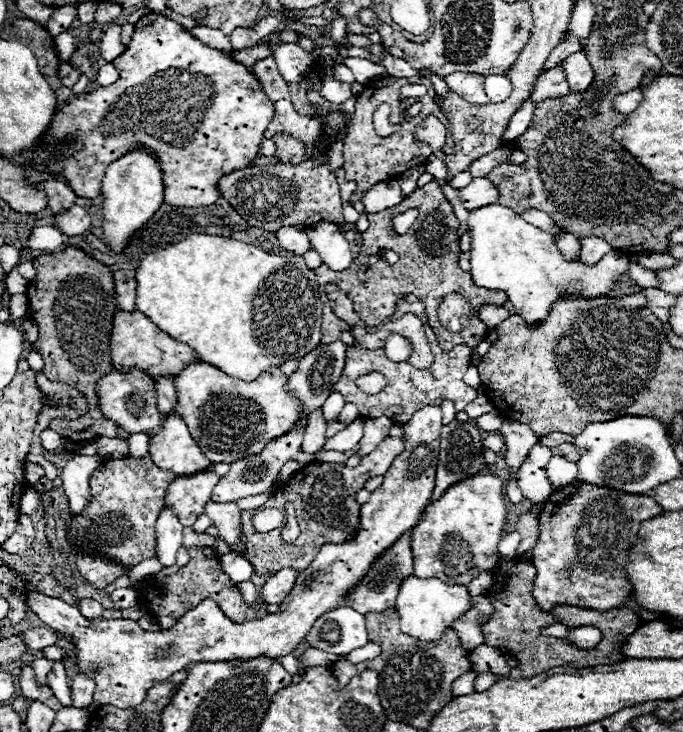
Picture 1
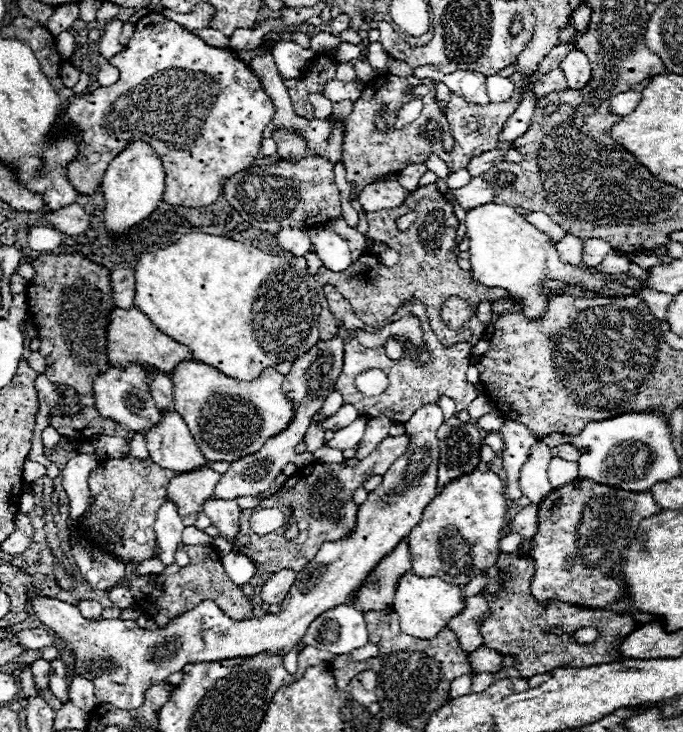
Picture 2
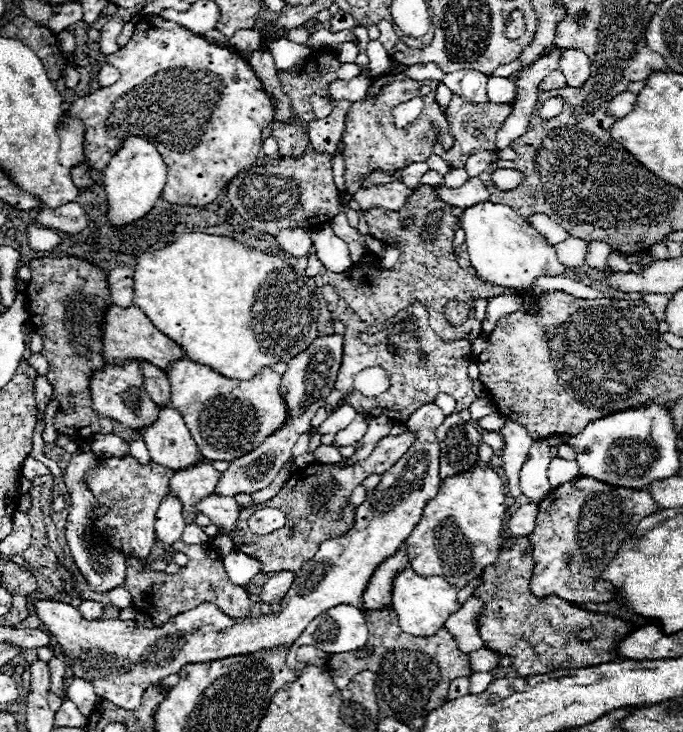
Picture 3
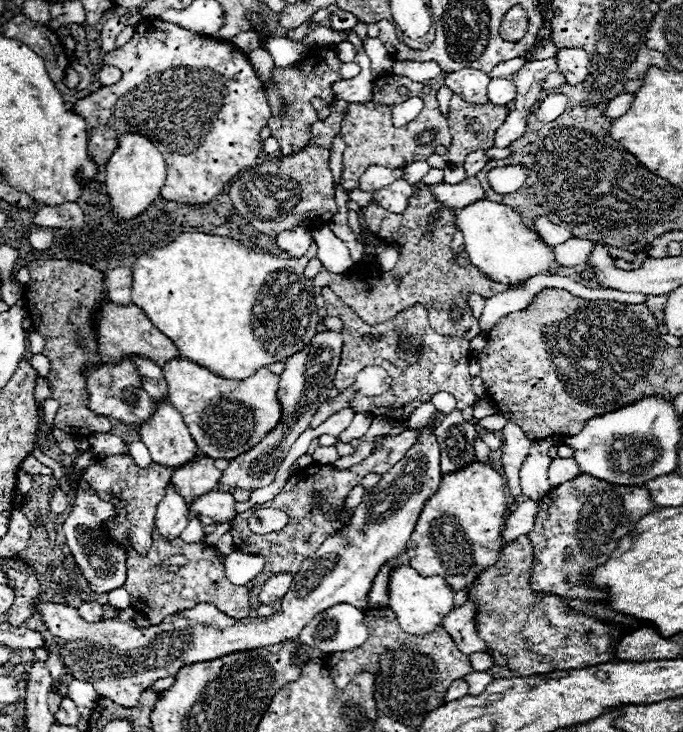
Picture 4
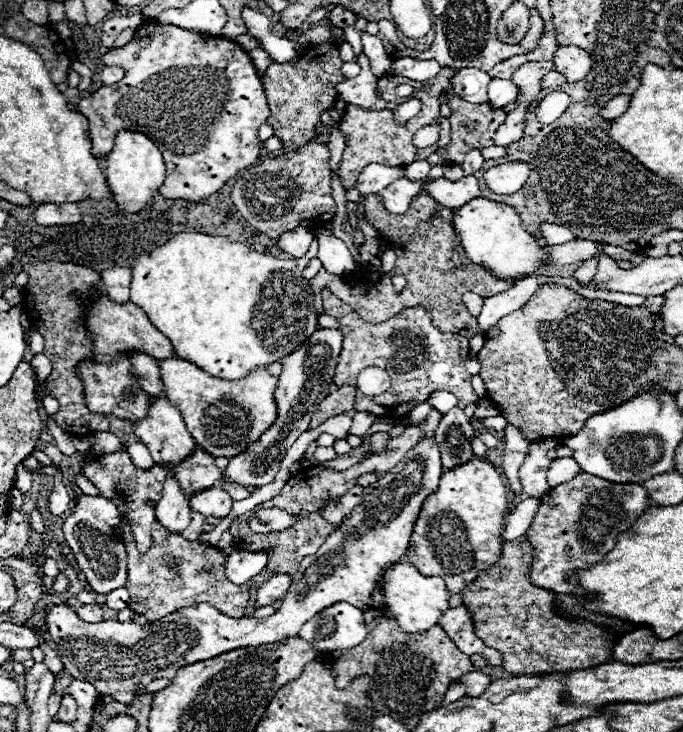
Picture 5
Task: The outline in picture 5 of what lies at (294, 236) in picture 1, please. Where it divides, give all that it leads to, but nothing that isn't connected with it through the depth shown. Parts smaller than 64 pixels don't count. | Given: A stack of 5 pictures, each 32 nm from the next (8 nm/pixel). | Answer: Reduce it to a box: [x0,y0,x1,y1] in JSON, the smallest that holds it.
[278,228,312,258]

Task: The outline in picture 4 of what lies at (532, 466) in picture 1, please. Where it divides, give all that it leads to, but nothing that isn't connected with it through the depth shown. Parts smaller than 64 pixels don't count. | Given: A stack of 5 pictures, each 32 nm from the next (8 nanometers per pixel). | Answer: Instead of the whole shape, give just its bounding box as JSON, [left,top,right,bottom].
[520,438,554,500]

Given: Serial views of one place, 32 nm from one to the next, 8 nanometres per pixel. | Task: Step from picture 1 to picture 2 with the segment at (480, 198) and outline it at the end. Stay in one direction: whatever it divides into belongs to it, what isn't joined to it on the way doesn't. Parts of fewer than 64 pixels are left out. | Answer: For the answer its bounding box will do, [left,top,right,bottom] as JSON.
[442,178,494,210]

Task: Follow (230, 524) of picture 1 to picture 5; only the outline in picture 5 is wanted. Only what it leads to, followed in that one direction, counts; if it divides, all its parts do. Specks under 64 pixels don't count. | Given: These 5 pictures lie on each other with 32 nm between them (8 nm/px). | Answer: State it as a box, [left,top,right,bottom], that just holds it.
[188,488,232,518]

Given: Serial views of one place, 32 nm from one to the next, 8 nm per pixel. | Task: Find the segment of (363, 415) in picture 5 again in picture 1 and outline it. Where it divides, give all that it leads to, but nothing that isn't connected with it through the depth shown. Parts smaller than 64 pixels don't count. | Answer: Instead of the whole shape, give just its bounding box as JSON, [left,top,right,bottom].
[324,418,364,452]

